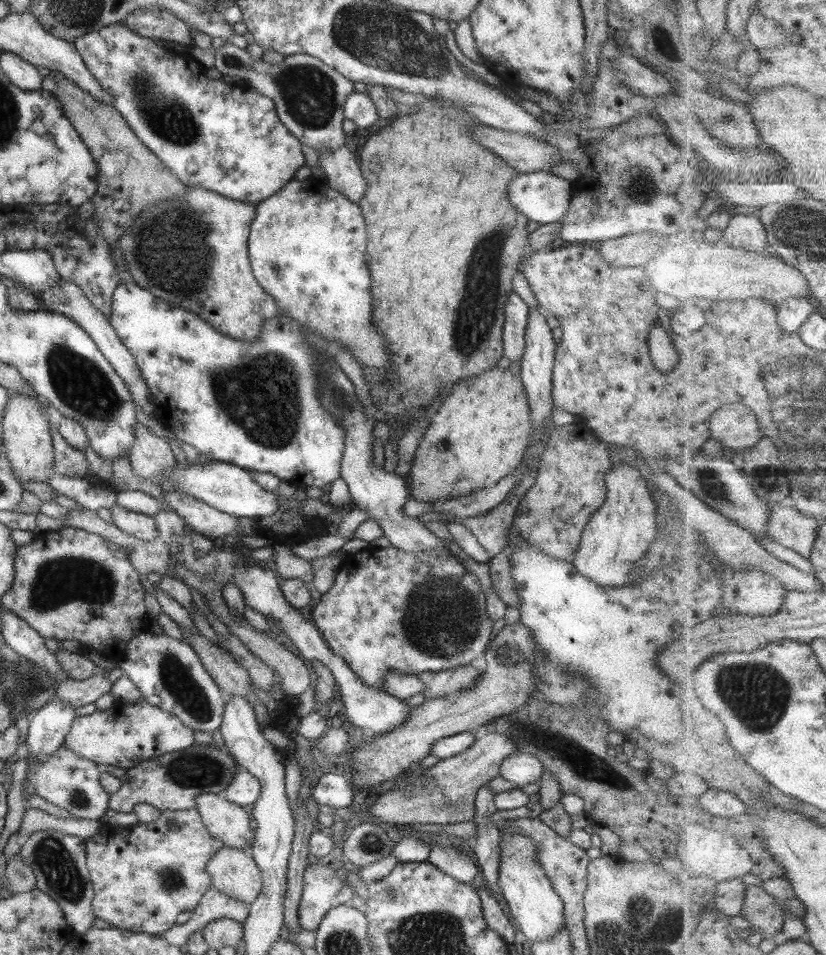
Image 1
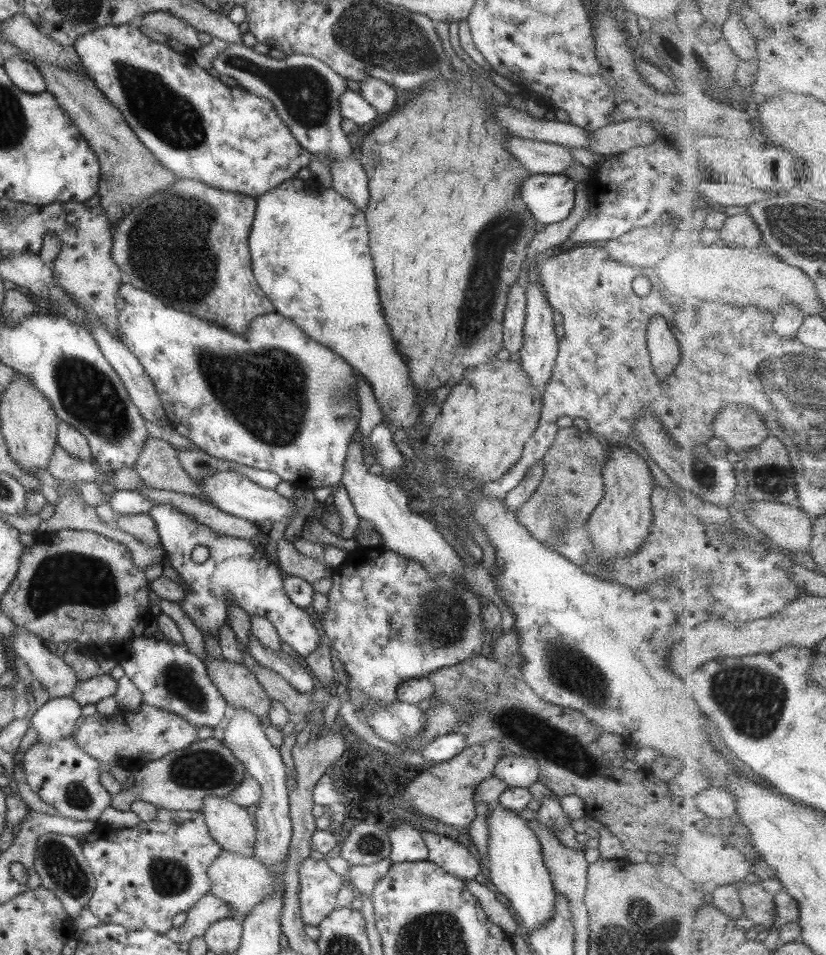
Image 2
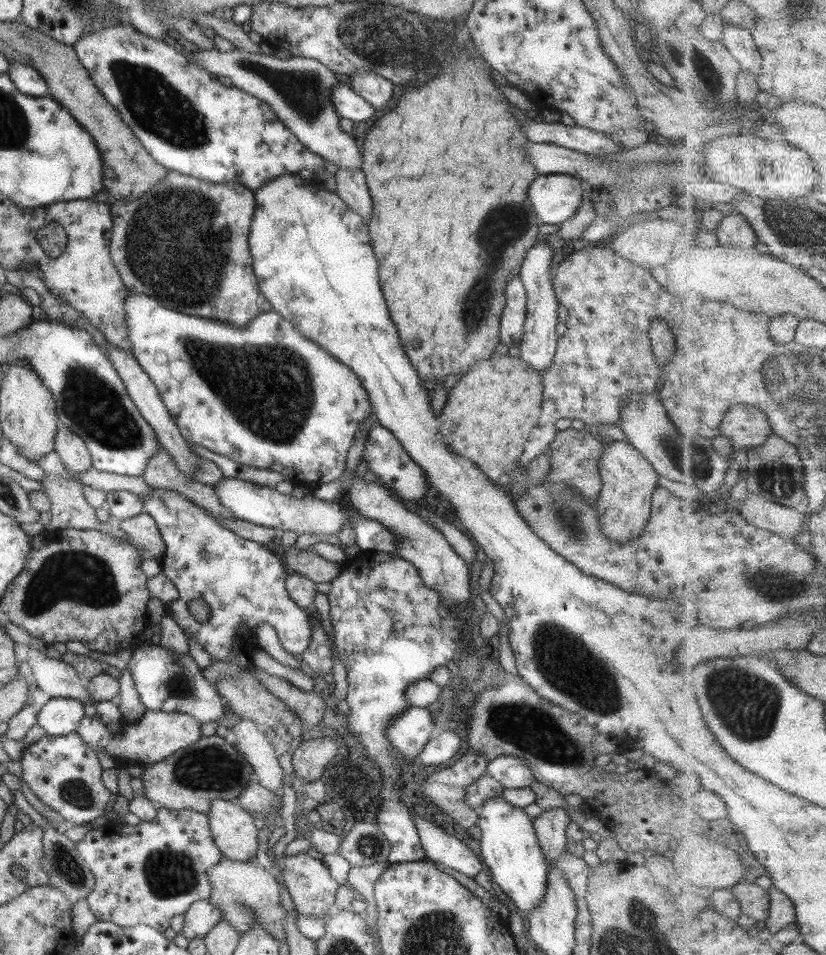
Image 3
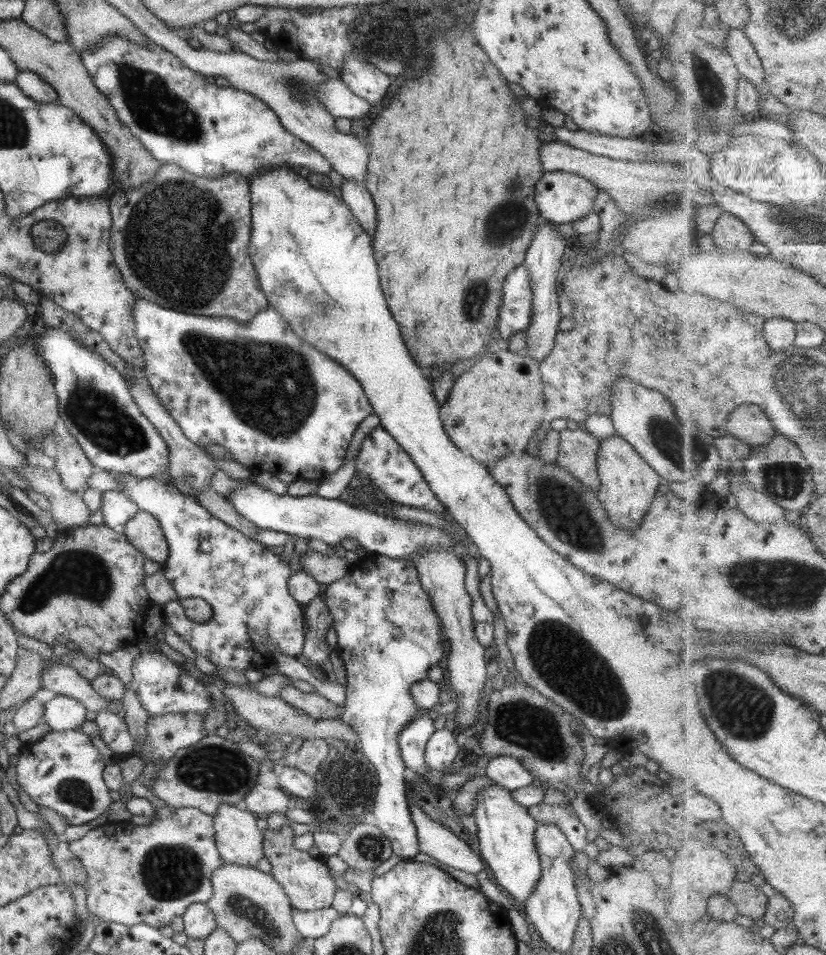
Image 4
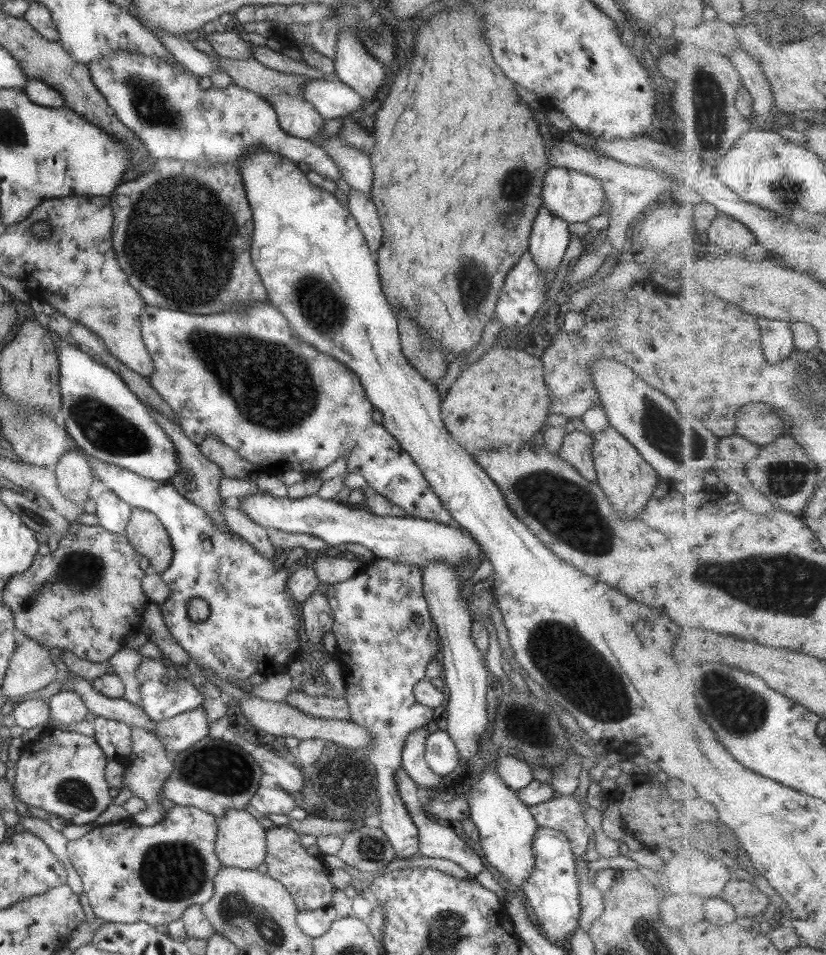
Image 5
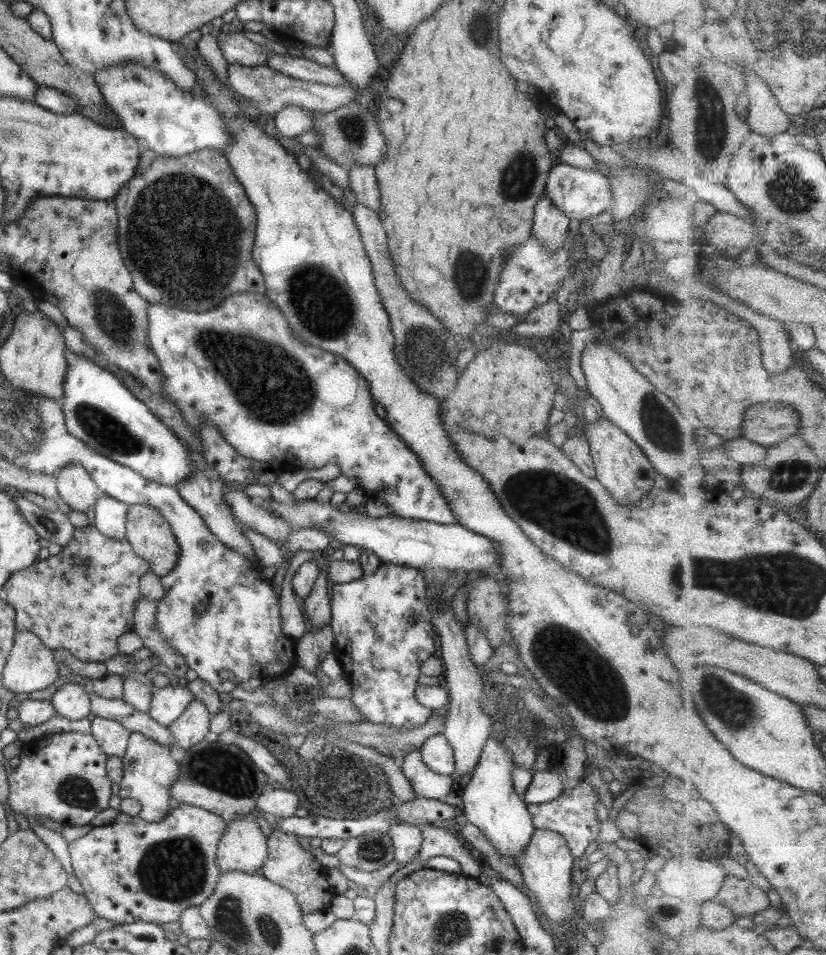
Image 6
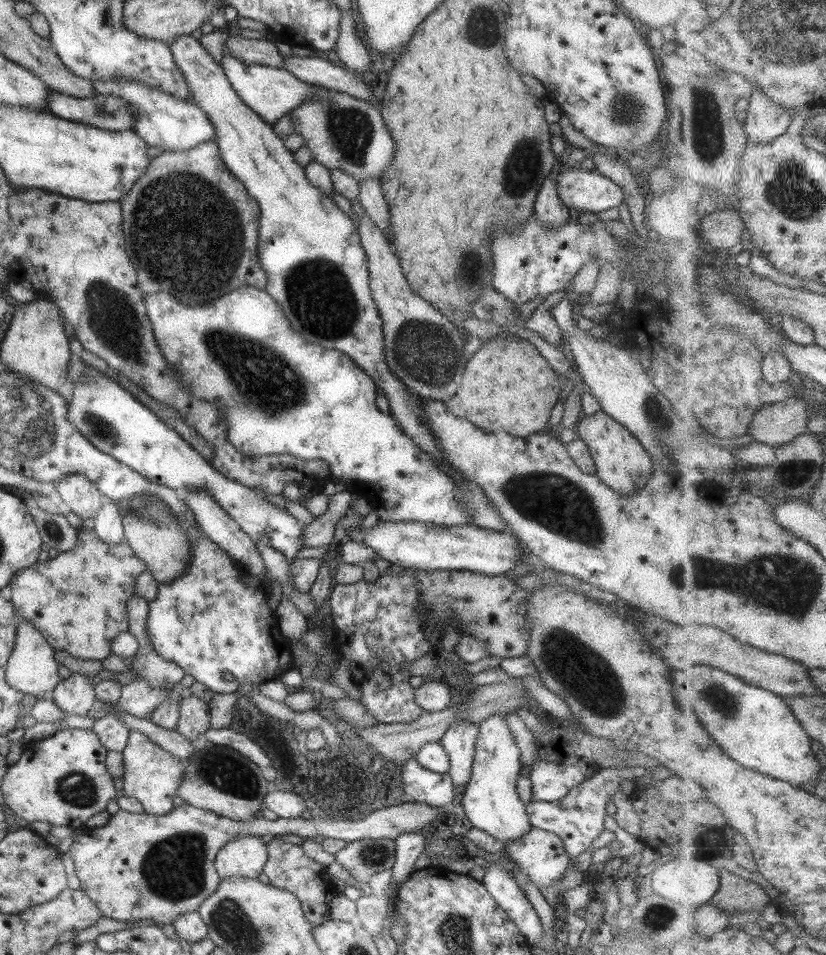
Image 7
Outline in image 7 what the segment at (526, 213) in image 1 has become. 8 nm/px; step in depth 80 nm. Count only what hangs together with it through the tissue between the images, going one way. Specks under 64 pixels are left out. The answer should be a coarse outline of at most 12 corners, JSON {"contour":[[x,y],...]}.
{"contour":[[593,170],[556,176],[567,208],[592,213],[620,206],[622,188]]}

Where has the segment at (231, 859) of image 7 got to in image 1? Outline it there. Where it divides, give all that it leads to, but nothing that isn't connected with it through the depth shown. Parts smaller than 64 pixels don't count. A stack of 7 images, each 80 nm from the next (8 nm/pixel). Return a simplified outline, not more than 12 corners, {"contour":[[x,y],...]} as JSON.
{"contour":[[222,795],[195,797],[195,810],[224,847],[245,851],[248,809]]}

